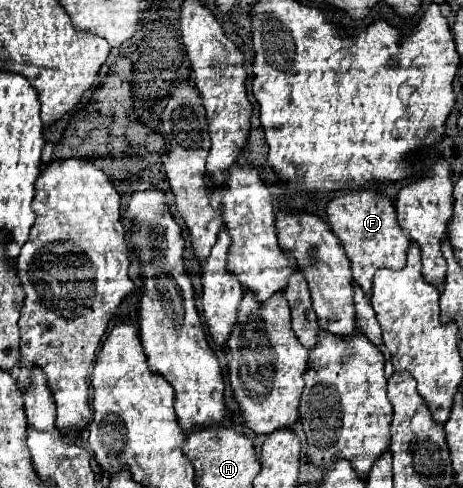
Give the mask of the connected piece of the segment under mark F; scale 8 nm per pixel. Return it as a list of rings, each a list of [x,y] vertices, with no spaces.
[[[368,190],[344,192],[342,196],[336,196],[334,200],[328,202],[326,214],[334,234],[340,238],[340,244],[344,246],[346,256],[350,258],[356,284],[362,286],[366,296],[370,296],[372,276],[378,268],[388,266],[400,270],[406,264],[406,250],[410,238],[396,220],[396,210],[392,200],[386,200],[378,192],[368,192]]]

